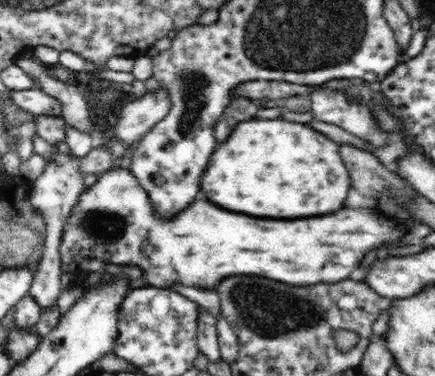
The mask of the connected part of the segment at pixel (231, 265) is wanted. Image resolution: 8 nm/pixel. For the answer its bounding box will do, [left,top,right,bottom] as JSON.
[60,167,406,290]

